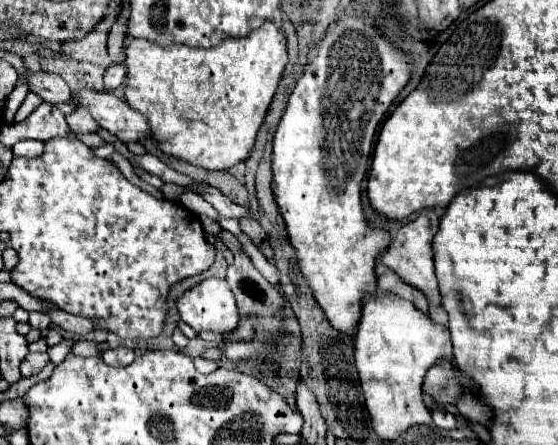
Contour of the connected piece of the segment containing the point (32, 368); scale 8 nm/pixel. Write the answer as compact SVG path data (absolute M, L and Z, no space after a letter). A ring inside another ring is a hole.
M29 353L20 365L20 373L22 377L31 377L37 375L45 365L49 363L49 355L47 353Z

